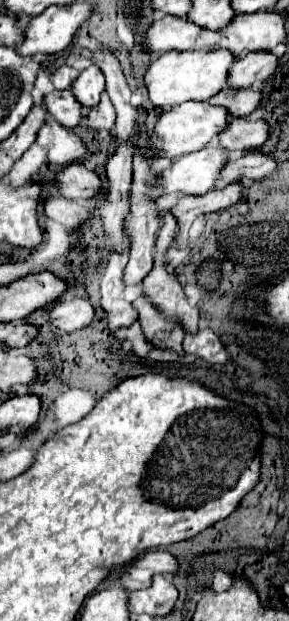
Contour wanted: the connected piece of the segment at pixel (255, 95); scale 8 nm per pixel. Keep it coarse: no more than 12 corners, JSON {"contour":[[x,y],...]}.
{"contour":[[223,87],[211,103],[233,117],[251,115],[263,101],[259,89]]}

